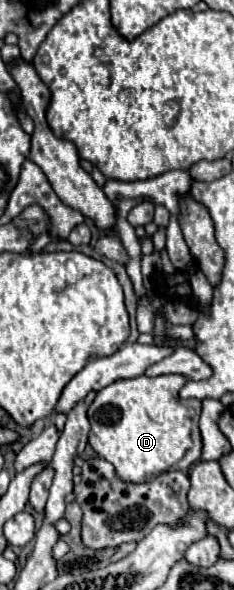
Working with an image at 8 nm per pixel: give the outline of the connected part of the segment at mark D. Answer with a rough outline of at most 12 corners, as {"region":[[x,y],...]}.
{"region":[[181,375],[121,379],[87,409],[89,445],[143,483],[201,457]]}

